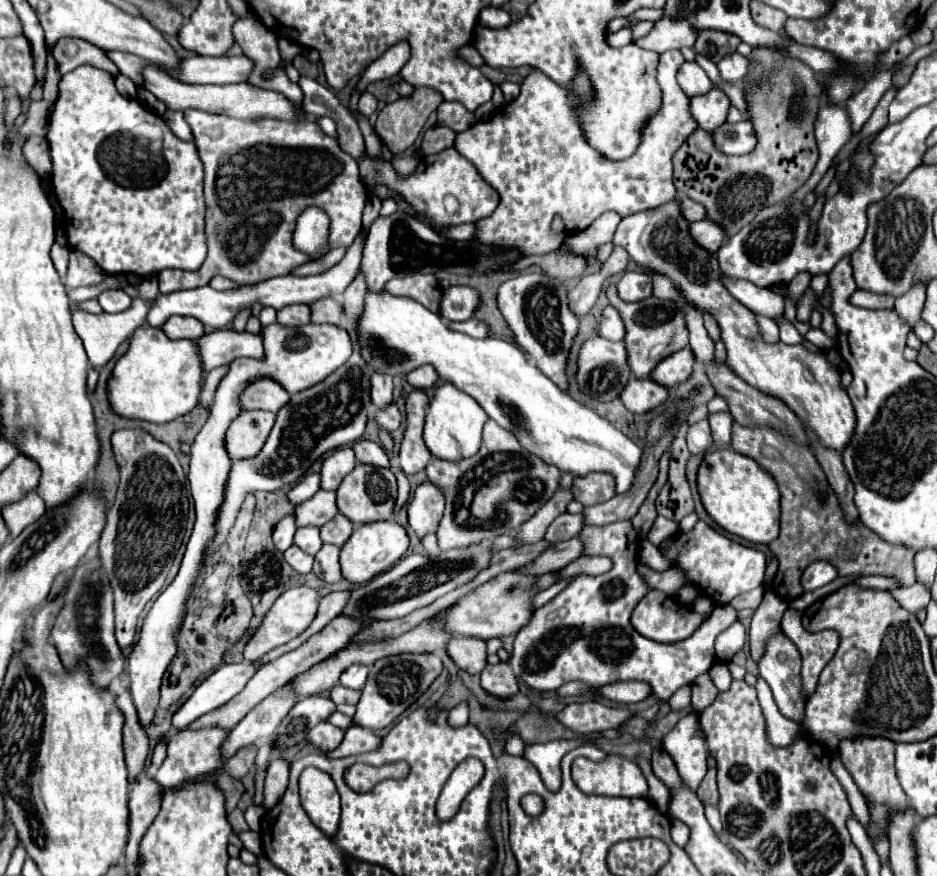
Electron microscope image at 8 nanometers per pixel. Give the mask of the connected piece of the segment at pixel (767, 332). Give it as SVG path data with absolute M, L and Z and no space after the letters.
M755 315L757 319L757 325L759 325L759 333L763 337L765 343L777 343L779 341L779 325L775 321L771 321L769 317L761 317L761 315Z

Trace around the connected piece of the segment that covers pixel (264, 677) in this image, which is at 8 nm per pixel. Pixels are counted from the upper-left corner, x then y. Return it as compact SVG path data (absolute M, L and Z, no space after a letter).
M335 617L323 631L311 635L301 647L297 647L295 651L289 651L265 665L261 665L255 675L249 679L247 687L237 695L233 697L227 705L223 705L223 709L215 709L215 713L203 717L203 721L197 721L195 725L191 725L191 729L199 729L199 725L223 725L223 729L233 729L259 701L263 701L263 697L271 695L275 689L283 687L287 681L291 681L291 677L297 677L299 673L305 673L309 671L313 665L317 665L319 661L335 655L339 649L343 649L343 645L347 645L347 641L351 639L351 633L357 633L365 623L357 621L357 619L351 619L351 617Z

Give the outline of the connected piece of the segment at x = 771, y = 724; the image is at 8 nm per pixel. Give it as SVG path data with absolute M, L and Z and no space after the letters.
M757 677L755 689L757 689L759 703L761 703L761 709L765 713L765 719L767 719L769 741L777 747L783 747L783 745L789 745L791 741L795 741L795 737L799 735L797 723L793 723L793 721L789 721L787 717L781 715L777 703L773 699L773 693L771 693L767 681L763 681L763 677Z

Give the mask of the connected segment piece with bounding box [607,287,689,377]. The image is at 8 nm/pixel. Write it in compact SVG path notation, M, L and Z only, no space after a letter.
M609 287L607 295L611 299L611 305L615 305L619 309L619 313L627 325L625 343L627 343L629 365L631 365L631 371L635 377L649 377L661 359L665 359L667 355L689 345L689 331L685 325L685 315L677 307L677 303L657 299L657 297L649 297L639 303L625 303L617 297L615 287Z

